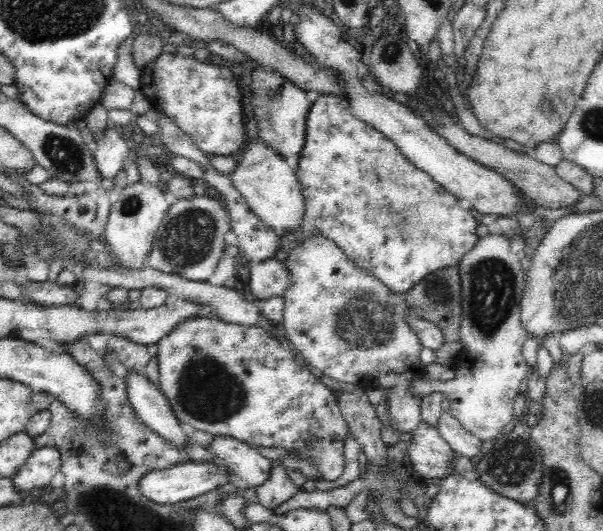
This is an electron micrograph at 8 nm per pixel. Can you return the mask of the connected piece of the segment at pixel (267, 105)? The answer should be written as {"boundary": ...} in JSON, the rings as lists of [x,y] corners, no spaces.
{"boundary":[[[205,43],[211,53],[223,58],[227,63],[239,65],[247,63],[250,66],[251,75],[249,81],[249,91],[251,91],[250,105],[253,108],[253,117],[258,127],[258,136],[267,142],[275,152],[279,152],[283,158],[286,155],[296,155],[298,159],[304,142],[304,129],[307,123],[307,113],[309,113],[310,102],[306,98],[306,91],[293,85],[290,80],[277,72],[268,71],[253,63],[244,53],[237,51],[230,45],[219,43]]]}

